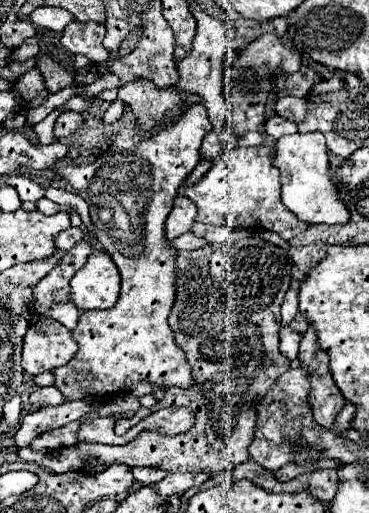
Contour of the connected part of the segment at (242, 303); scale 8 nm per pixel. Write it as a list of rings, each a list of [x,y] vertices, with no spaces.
[[[243,238],[243,240],[235,240],[235,242],[229,242],[229,250],[233,250],[233,258],[229,258],[229,262],[177,262],[177,274],[175,274],[175,288],[177,288],[177,298],[173,302],[173,308],[171,308],[171,314],[169,314],[169,328],[173,330],[173,336],[177,340],[177,346],[185,352],[185,358],[191,366],[191,374],[193,374],[193,380],[195,384],[191,388],[167,388],[165,390],[165,398],[161,402],[157,402],[151,412],[157,412],[165,406],[187,406],[189,410],[195,412],[195,426],[187,432],[187,434],[179,434],[179,436],[161,436],[161,434],[141,434],[137,440],[133,440],[131,444],[125,444],[125,446],[105,446],[105,444],[93,444],[93,442],[77,442],[75,446],[69,446],[69,448],[57,448],[57,450],[33,450],[29,446],[25,448],[19,448],[17,450],[17,456],[25,462],[35,462],[39,466],[43,466],[45,470],[53,472],[53,474],[65,474],[65,472],[71,472],[71,470],[83,470],[87,462],[93,462],[93,460],[99,460],[101,464],[113,464],[113,462],[121,462],[125,466],[155,466],[155,468],[161,468],[165,472],[207,472],[211,476],[219,474],[219,472],[225,472],[225,470],[233,470],[235,466],[243,464],[249,460],[249,444],[253,440],[253,434],[255,434],[255,422],[257,422],[257,412],[253,410],[255,408],[255,400],[259,400],[271,386],[273,382],[289,370],[289,360],[279,352],[279,328],[281,328],[281,304],[283,304],[283,298],[285,298],[285,292],[289,290],[289,284],[291,284],[291,272],[293,272],[293,264],[291,264],[291,258],[287,256],[287,250],[267,242],[267,240],[261,240],[261,238]]]

